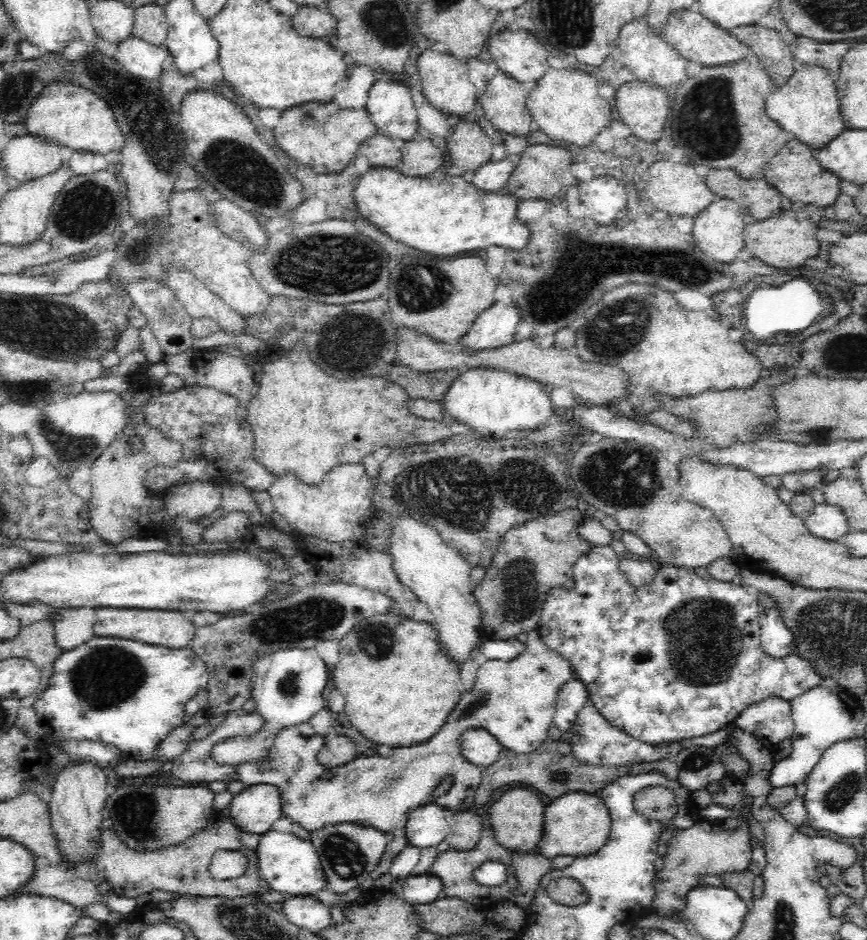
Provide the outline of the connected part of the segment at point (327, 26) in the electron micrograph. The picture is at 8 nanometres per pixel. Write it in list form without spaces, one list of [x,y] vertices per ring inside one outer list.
[[[301,6],[296,16],[291,18],[294,30],[305,37],[318,37],[327,40],[332,36],[337,21],[325,8],[314,8],[312,6]]]

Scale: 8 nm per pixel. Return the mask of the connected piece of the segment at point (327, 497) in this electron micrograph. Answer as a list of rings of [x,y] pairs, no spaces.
[[[363,462],[336,465],[325,477],[322,484],[307,488],[292,473],[278,476],[269,493],[275,511],[286,518],[293,533],[312,535],[331,543],[364,541],[374,492]]]

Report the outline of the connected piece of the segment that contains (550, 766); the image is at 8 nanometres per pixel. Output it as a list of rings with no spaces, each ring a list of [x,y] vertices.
[[[551,737],[528,754],[518,754],[506,748],[502,748],[499,757],[490,765],[479,767],[480,783],[475,792],[475,805],[482,806],[490,800],[490,796],[497,788],[506,784],[520,783],[533,786],[551,798],[557,799],[559,796],[569,792],[585,792],[590,795],[599,795],[601,790],[608,783],[613,783],[620,777],[628,774],[629,767],[596,767],[582,765],[570,751],[570,745],[566,741],[554,741]]]

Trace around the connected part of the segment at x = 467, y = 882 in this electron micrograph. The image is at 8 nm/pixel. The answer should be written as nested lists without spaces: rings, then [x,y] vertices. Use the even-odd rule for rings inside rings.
[[[490,828],[487,830],[484,829],[476,848],[470,850],[470,852],[458,852],[454,849],[450,849],[448,852],[444,852],[444,854],[439,854],[434,866],[430,868],[429,874],[438,877],[442,881],[446,897],[455,897],[474,905],[477,909],[487,910],[496,906],[498,903],[511,900],[520,888],[514,868],[512,867],[513,853],[514,852],[498,844]],[[488,861],[498,861],[505,865],[507,872],[504,884],[499,884],[498,886],[484,886],[483,884],[475,882],[473,879],[474,872],[476,872],[484,862]]]

